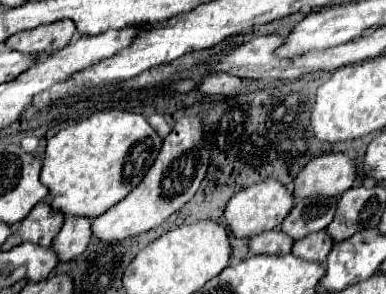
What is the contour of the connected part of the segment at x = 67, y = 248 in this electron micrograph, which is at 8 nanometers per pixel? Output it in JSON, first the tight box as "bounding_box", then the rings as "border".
{"bounding_box":[52,218,90,262],"border":[[[66,218],[62,230],[52,242],[52,250],[60,262],[70,262],[86,250],[90,238],[90,218]]]}

